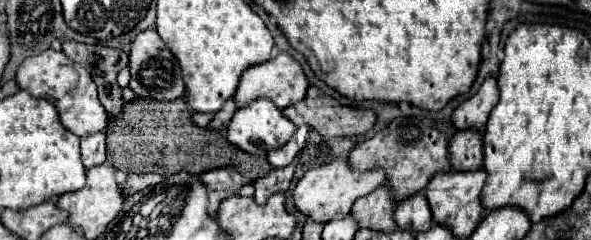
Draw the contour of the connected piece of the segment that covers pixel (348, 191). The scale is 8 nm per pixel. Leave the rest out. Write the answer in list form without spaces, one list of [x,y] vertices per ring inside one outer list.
[[[338,158],[326,166],[318,166],[308,170],[302,180],[296,184],[292,200],[298,212],[304,216],[312,218],[318,224],[326,224],[328,220],[340,220],[348,216],[354,200],[360,196],[366,196],[374,192],[378,186],[384,186],[386,176],[382,170],[372,170],[372,172],[354,172],[344,158]]]

